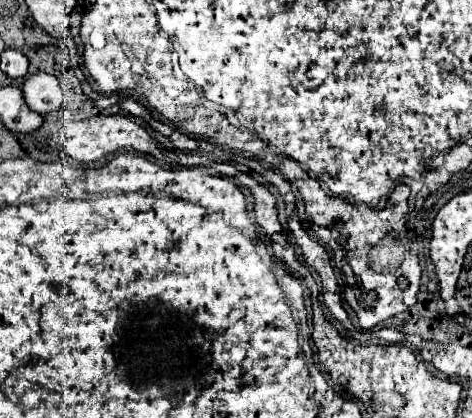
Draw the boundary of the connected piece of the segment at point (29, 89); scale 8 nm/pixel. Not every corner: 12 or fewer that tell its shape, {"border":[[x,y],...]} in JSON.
{"border":[[37,73],[23,83],[23,97],[39,115],[63,101],[59,81]]}

